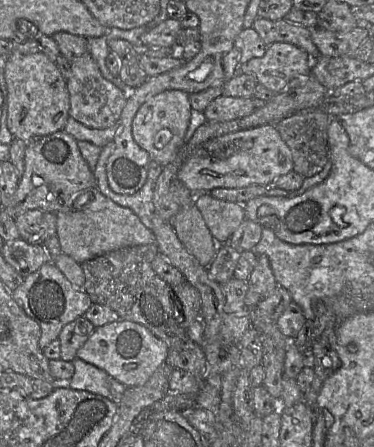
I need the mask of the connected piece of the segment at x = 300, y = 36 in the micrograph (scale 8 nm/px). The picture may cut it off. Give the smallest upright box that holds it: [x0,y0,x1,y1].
[252,18,319,57]

